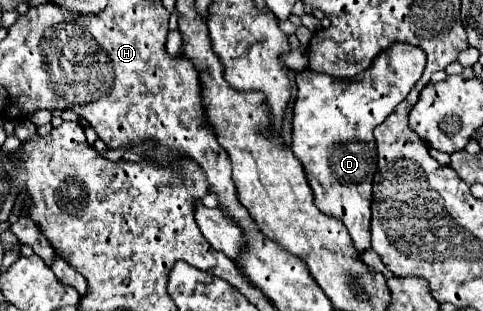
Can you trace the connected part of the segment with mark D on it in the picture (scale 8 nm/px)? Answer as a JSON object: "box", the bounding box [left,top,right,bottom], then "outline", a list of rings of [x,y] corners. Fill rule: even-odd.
{"box":[291,43,427,253],"outline":[[[395,43],[389,49],[383,49],[369,69],[347,81],[319,75],[309,69],[297,73],[291,151],[303,163],[315,195],[315,205],[325,215],[343,221],[359,253],[371,249],[371,183],[377,169],[373,129],[407,97],[423,75],[425,61],[427,55],[421,47]],[[305,125],[311,127],[311,133],[305,133]]]}

